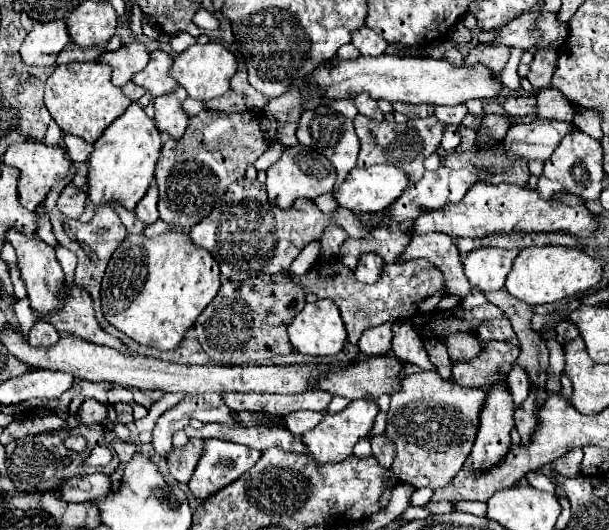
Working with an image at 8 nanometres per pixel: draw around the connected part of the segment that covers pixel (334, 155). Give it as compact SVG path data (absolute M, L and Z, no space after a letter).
M318 106L314 110L306 110L300 118L300 126L298 126L298 142L304 146L310 146L318 152L322 152L336 168L336 188L346 180L346 176L350 174L350 170L356 166L358 160L358 152L360 152L360 142L358 136L354 132L354 124L352 120L348 120L344 114L336 112L334 108L328 106Z

